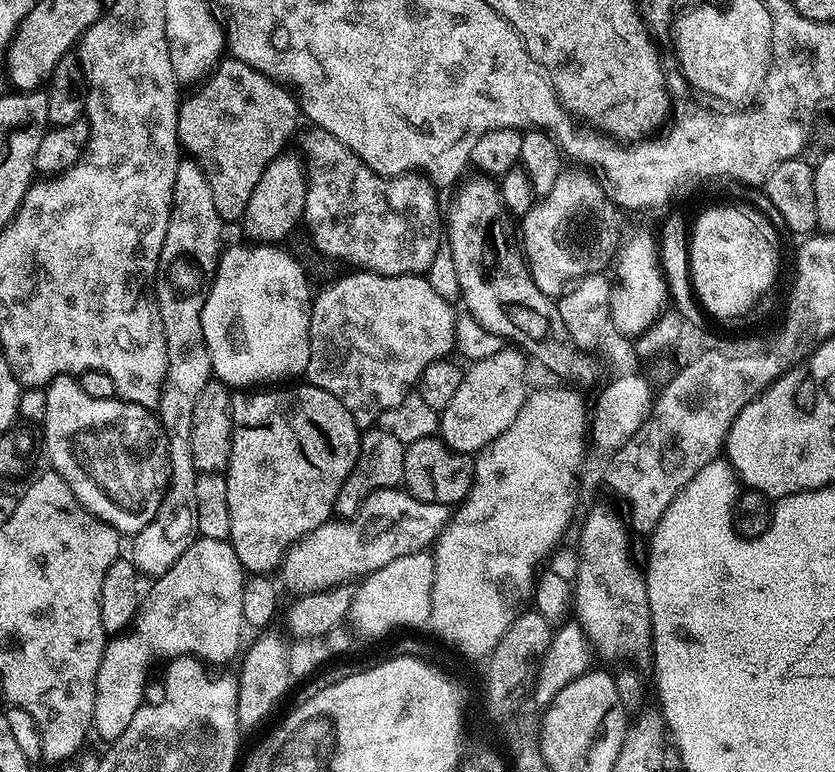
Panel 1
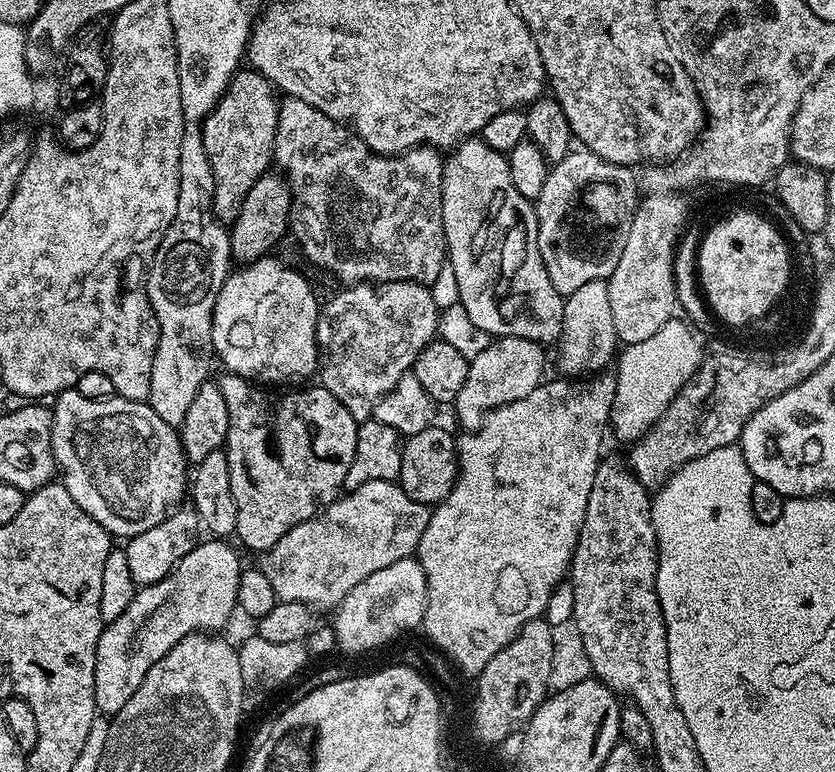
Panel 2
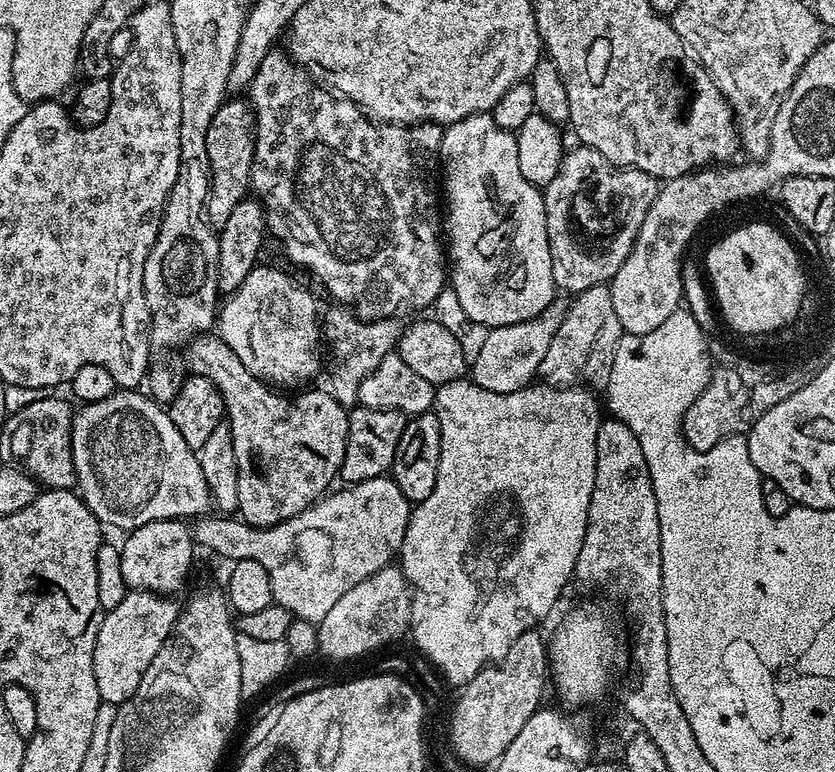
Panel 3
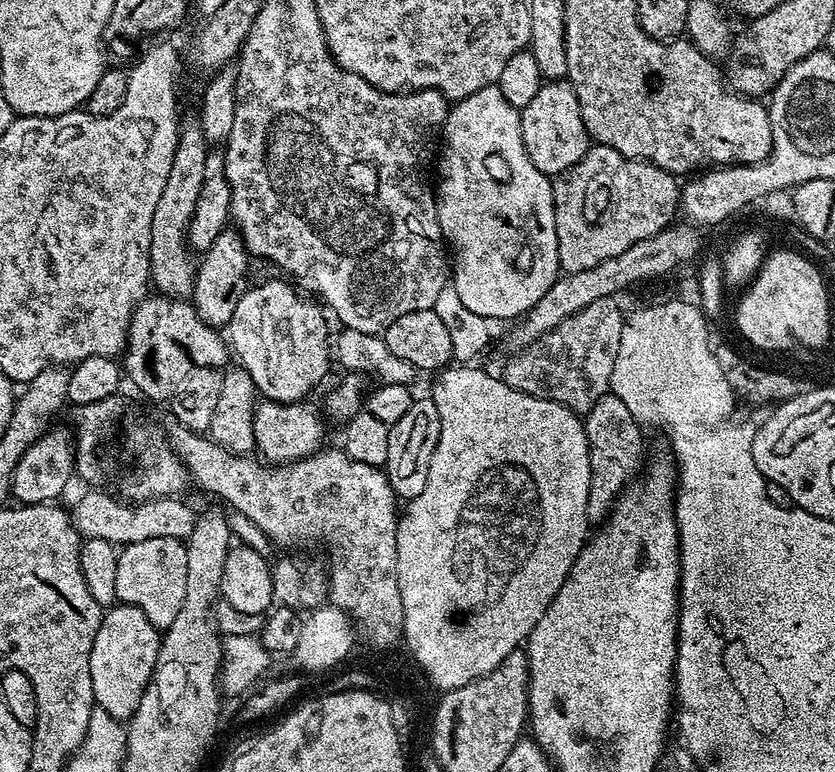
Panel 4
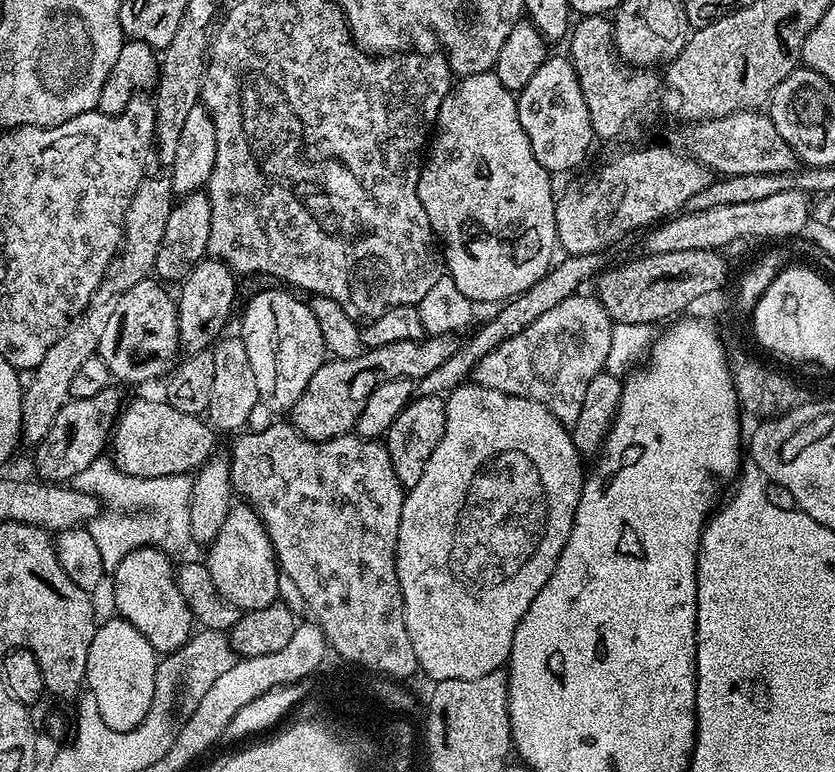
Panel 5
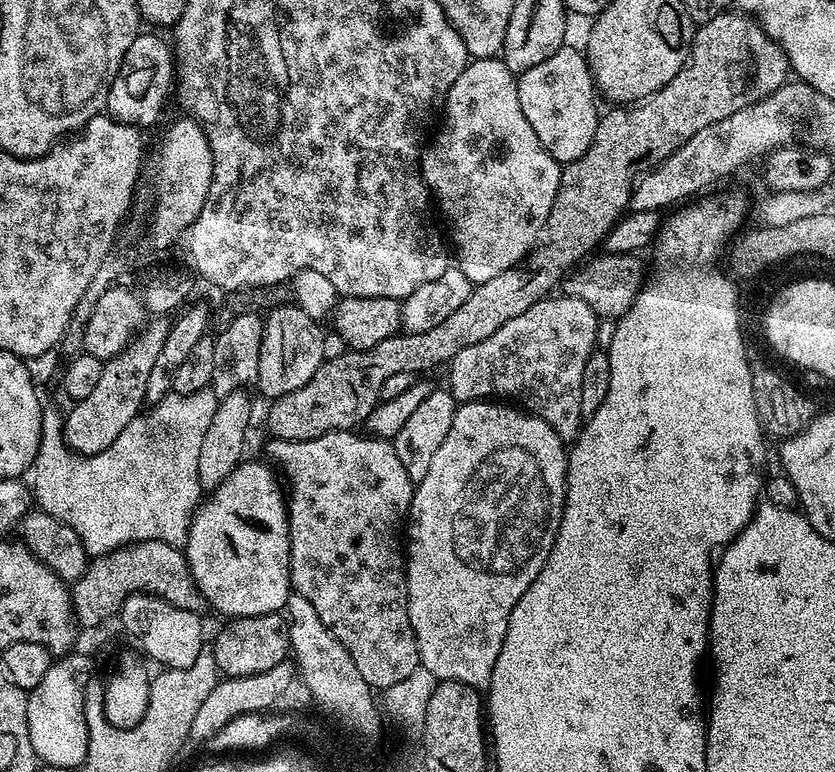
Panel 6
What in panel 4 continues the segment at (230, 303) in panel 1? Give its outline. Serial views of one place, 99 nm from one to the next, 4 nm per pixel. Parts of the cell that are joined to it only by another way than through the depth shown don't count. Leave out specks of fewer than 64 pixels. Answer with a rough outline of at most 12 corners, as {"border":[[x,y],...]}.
{"border":[[244,293],[226,326],[264,400],[295,404],[328,372],[319,303]]}

